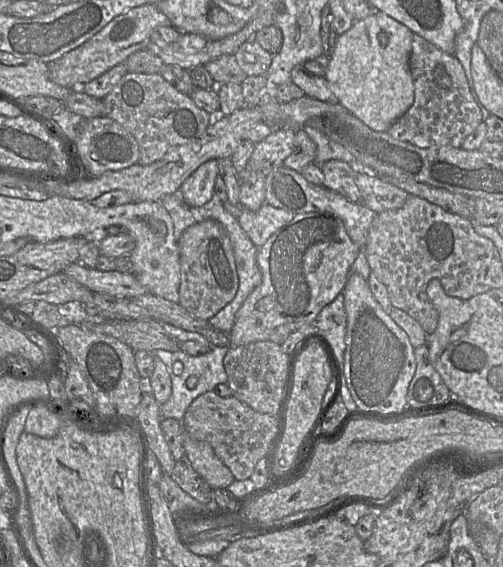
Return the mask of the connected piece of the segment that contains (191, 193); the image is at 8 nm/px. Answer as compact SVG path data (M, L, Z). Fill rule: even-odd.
M217 159L204 162L182 183L178 190L178 197L188 207L205 205L214 194L214 183L217 176Z

